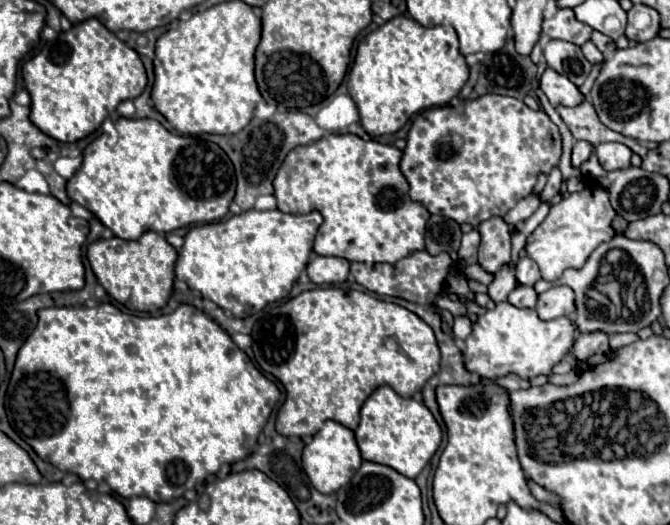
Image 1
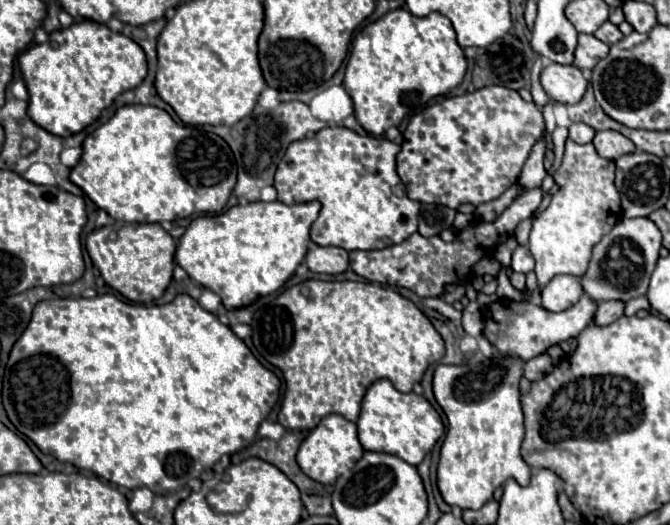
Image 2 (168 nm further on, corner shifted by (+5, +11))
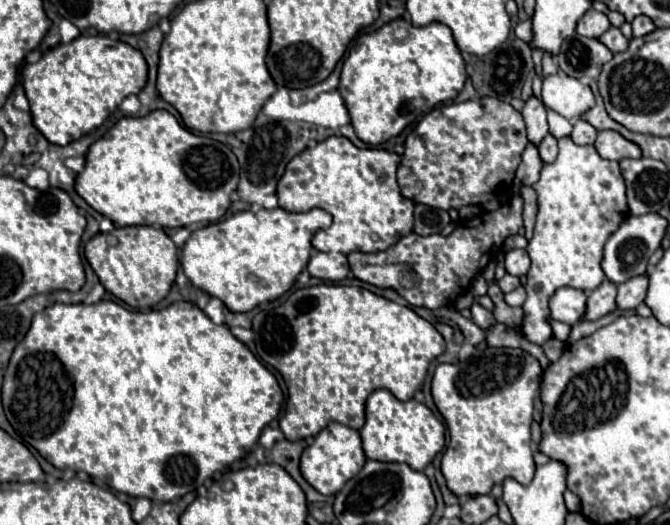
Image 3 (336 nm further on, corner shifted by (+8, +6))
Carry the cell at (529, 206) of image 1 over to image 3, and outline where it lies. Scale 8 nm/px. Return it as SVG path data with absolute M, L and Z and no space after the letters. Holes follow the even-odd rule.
M531 94L527 100L525 100L525 106L521 110L521 116L527 124L527 138L535 144L541 142L541 138L549 132L549 126L547 126L547 108L545 104L535 96Z

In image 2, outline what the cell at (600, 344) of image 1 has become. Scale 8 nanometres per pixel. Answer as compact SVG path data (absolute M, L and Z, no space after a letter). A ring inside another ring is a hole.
M606 301L606 303L600 303L596 307L594 323L596 325L610 325L612 321L620 319L622 315L624 315L624 303L622 301Z

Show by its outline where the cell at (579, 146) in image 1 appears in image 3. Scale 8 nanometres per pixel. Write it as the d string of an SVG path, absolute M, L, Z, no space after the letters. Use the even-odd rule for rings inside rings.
M579 118L579 120L573 124L571 140L573 140L575 144L581 144L581 146L593 144L595 138L597 138L597 130L595 130L587 120L581 120L581 118Z

